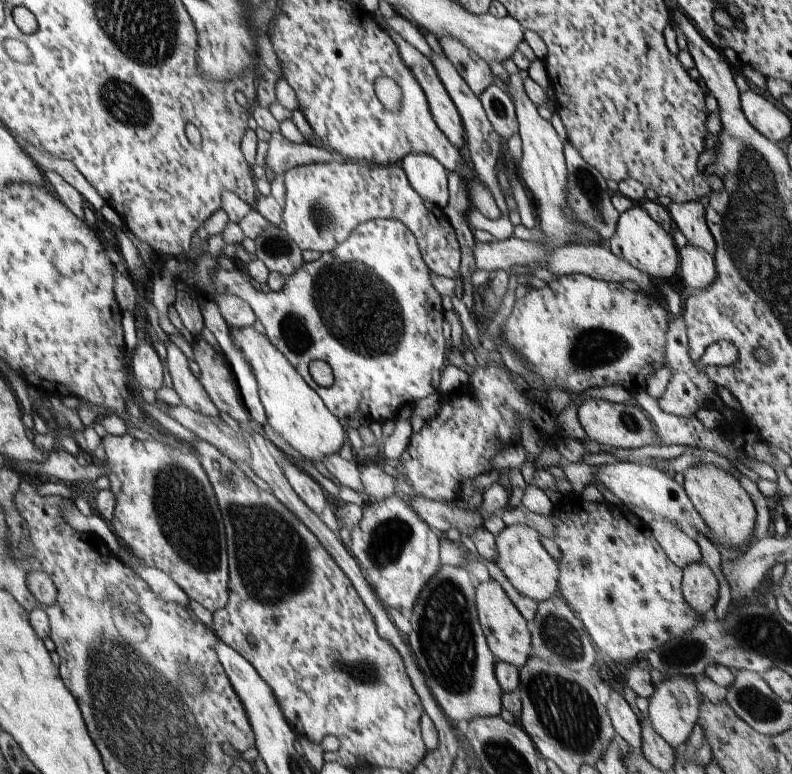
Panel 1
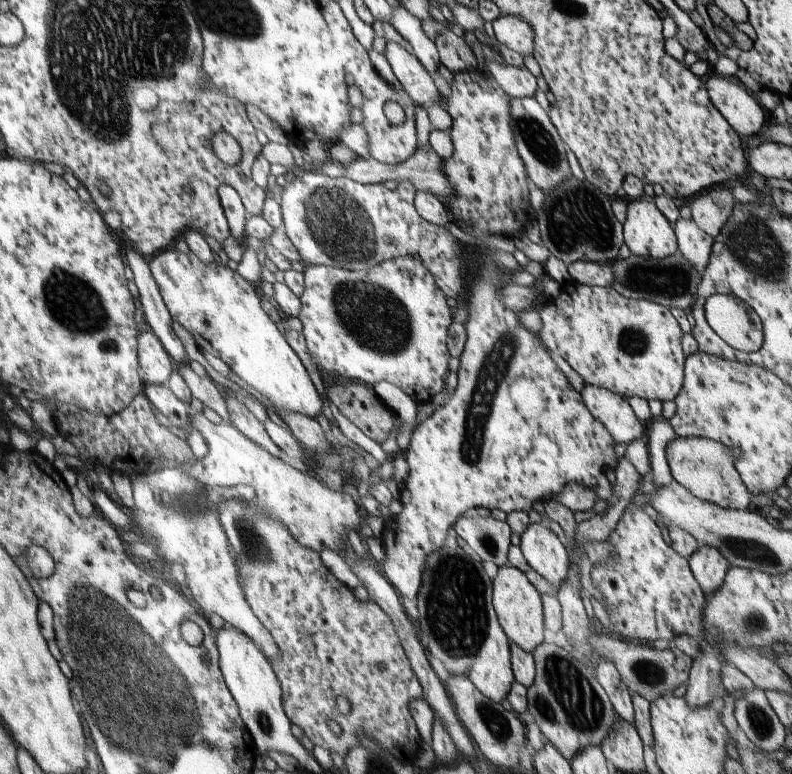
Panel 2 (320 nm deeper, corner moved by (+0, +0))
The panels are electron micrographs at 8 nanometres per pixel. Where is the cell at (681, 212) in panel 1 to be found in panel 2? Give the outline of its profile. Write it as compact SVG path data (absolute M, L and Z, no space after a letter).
M717 188L694 197L689 204L692 220L711 237L718 236L738 202L730 189Z

